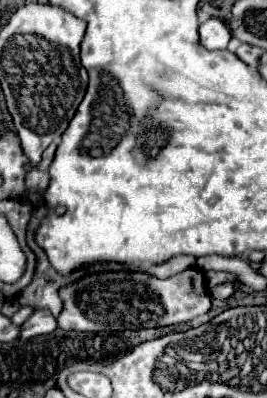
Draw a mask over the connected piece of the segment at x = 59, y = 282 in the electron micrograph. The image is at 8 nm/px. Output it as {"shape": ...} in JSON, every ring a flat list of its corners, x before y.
{"shape":[[28,225,28,231,26,231,30,237,28,237,28,245,30,249,34,251,36,255,36,271,34,271,34,277,30,281,30,285,26,285,22,289,22,293,18,293,18,301,20,305,34,305,36,309,48,309,54,317,60,315,62,311,62,299,60,299,60,289,78,281,80,275,74,273,74,275,68,275,68,277,62,277,56,273,56,269,50,265,46,253,42,249,38,249,32,241,32,233,30,233,30,225]]}

